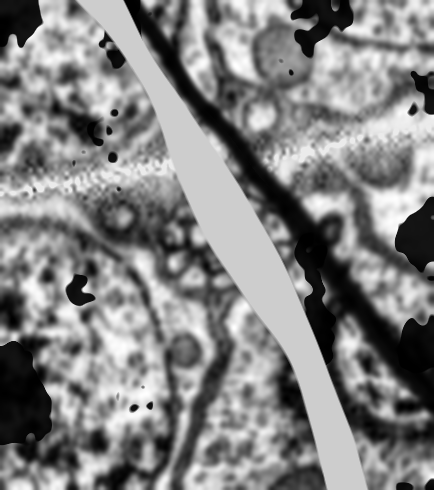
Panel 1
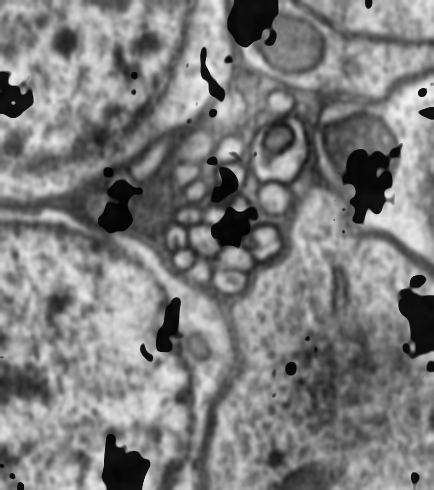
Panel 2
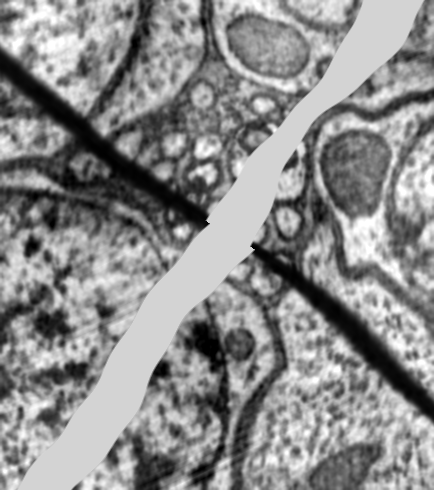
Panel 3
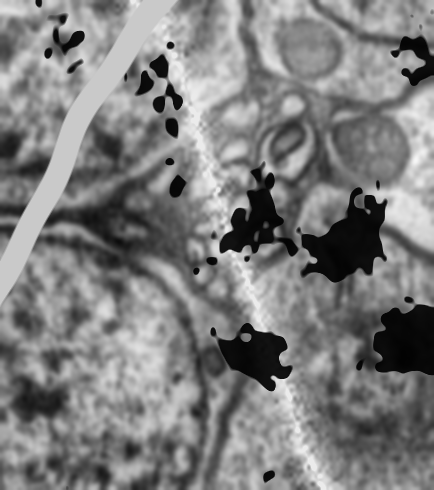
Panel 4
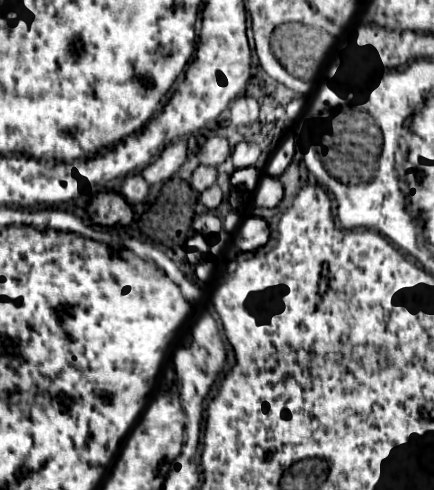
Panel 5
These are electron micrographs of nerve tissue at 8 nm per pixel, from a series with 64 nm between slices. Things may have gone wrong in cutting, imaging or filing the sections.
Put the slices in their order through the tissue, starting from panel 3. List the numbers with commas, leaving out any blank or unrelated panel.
3, 5, 2, 4, 1

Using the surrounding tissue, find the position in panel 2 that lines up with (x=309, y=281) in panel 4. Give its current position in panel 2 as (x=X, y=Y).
(x=305, y=285)

